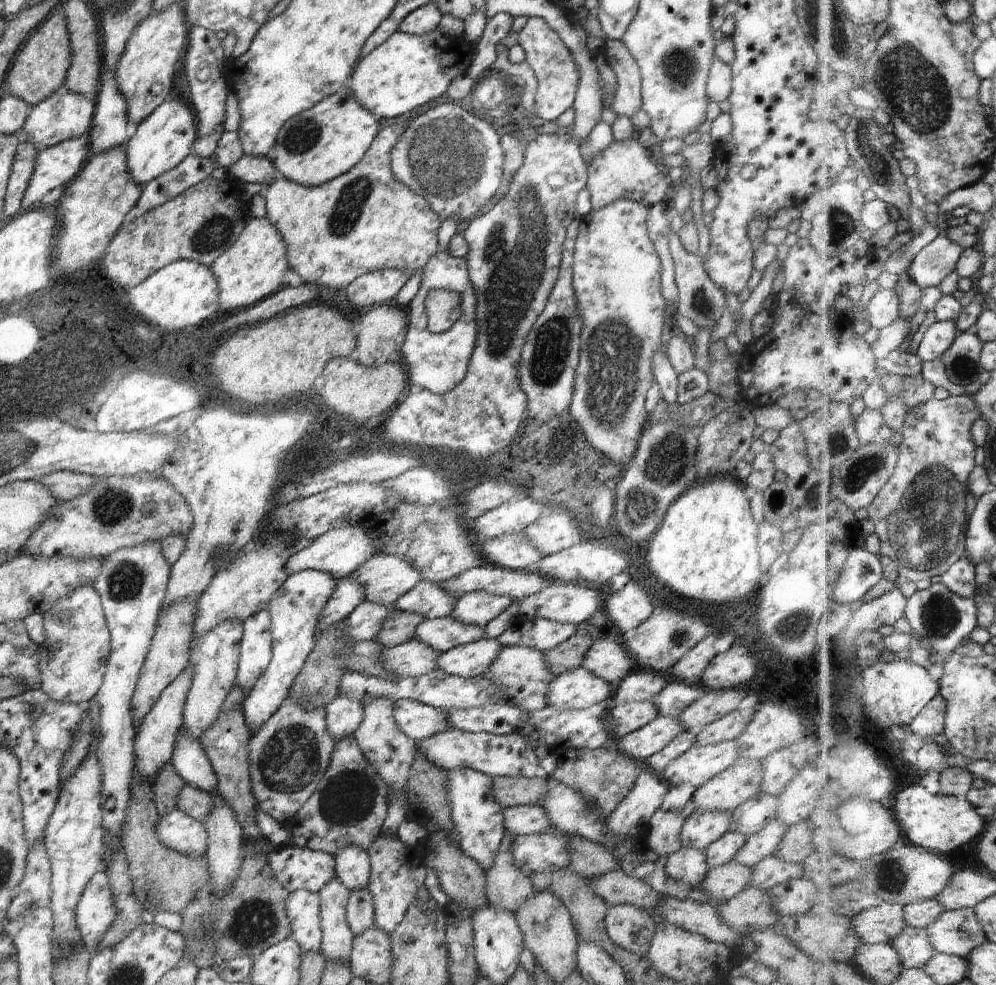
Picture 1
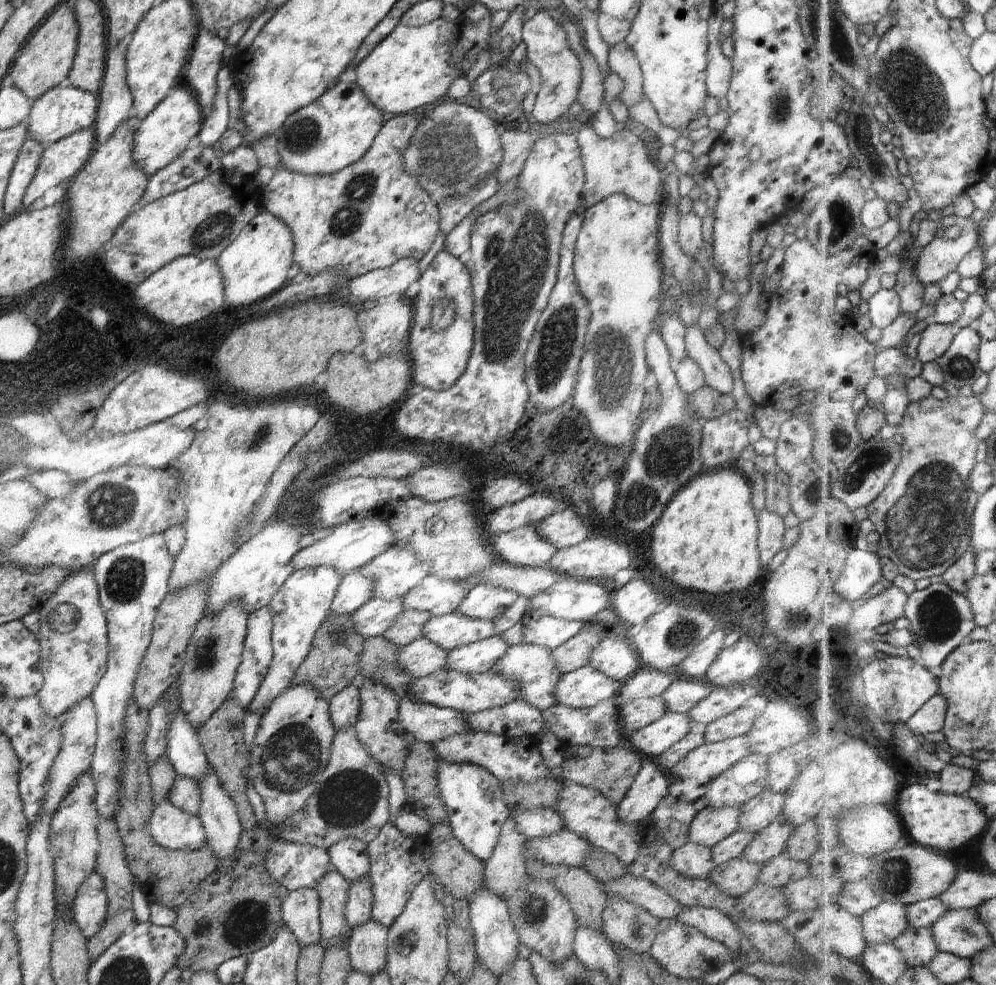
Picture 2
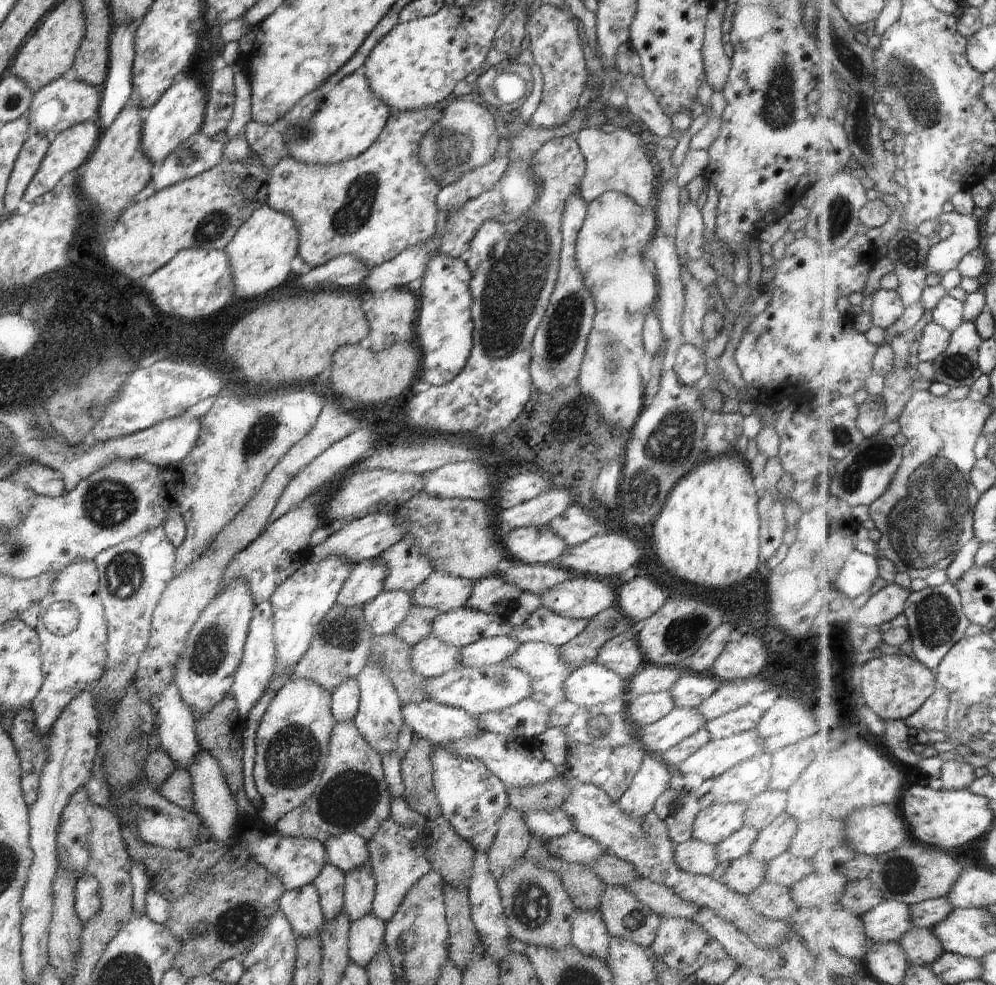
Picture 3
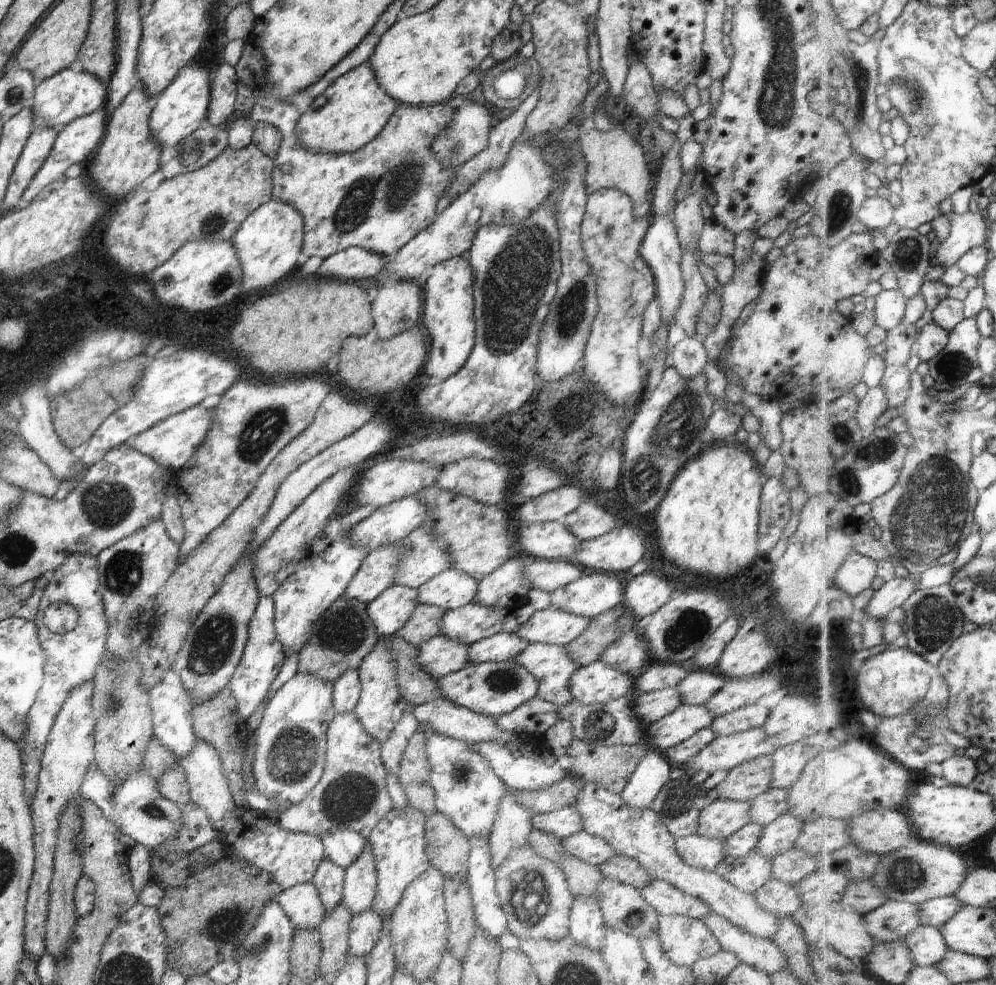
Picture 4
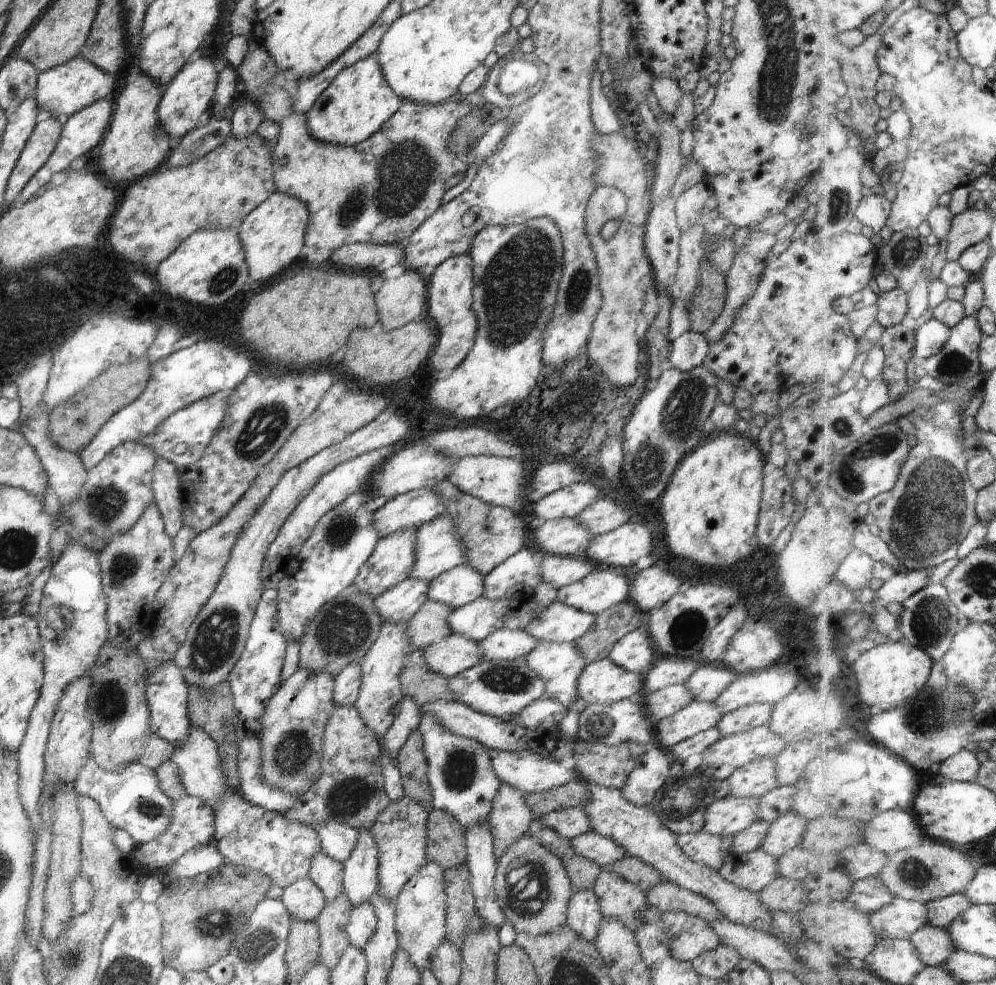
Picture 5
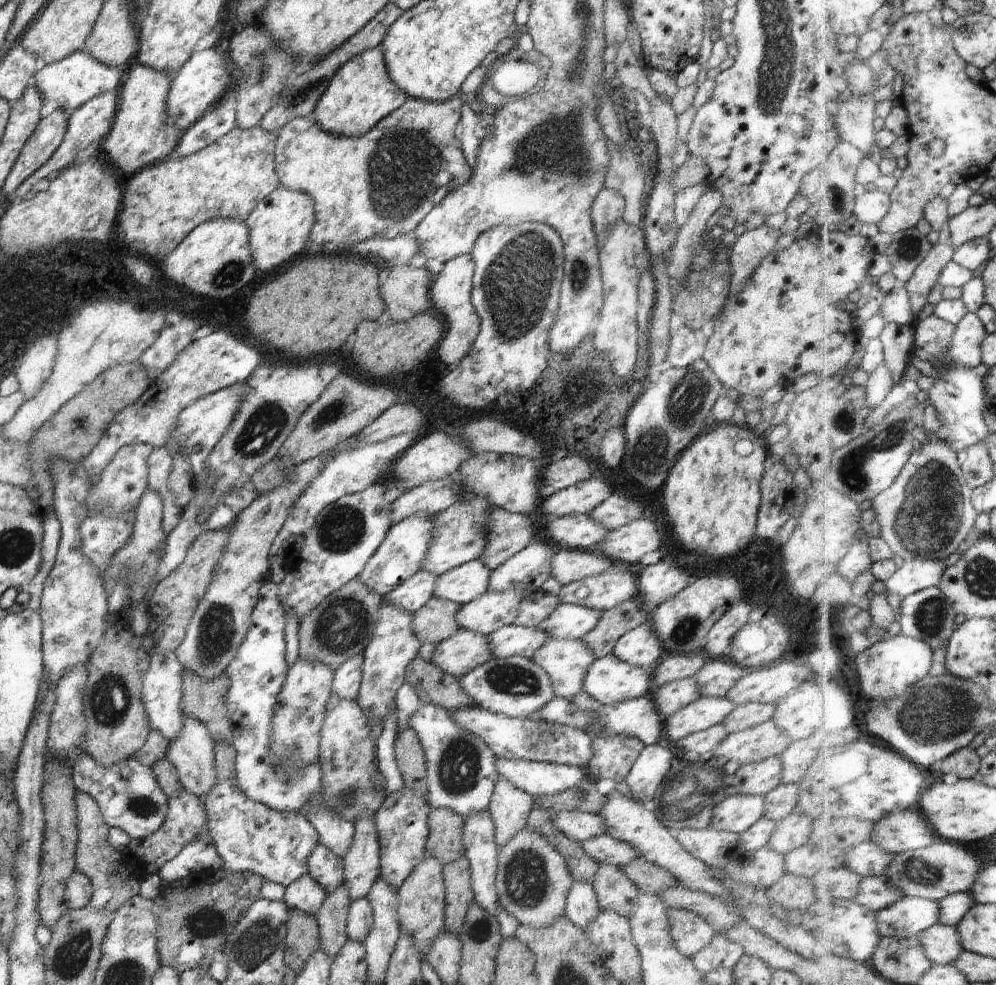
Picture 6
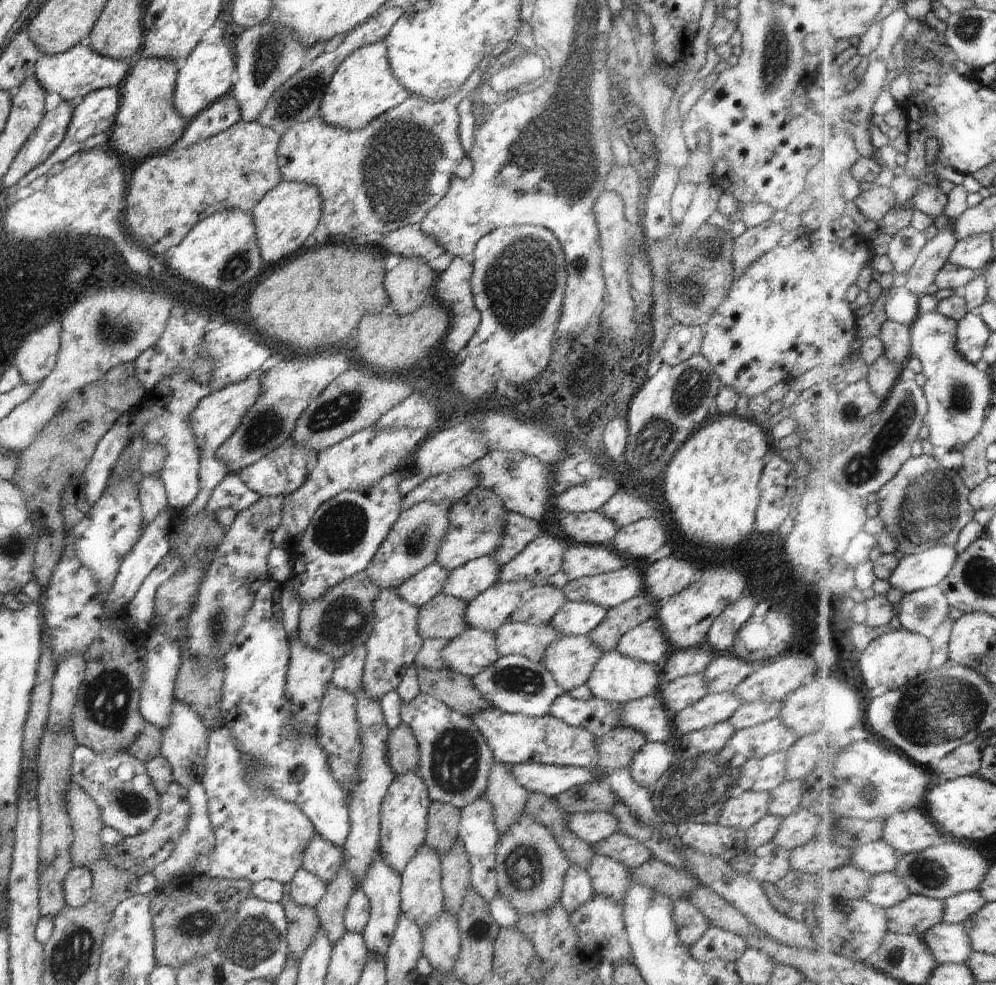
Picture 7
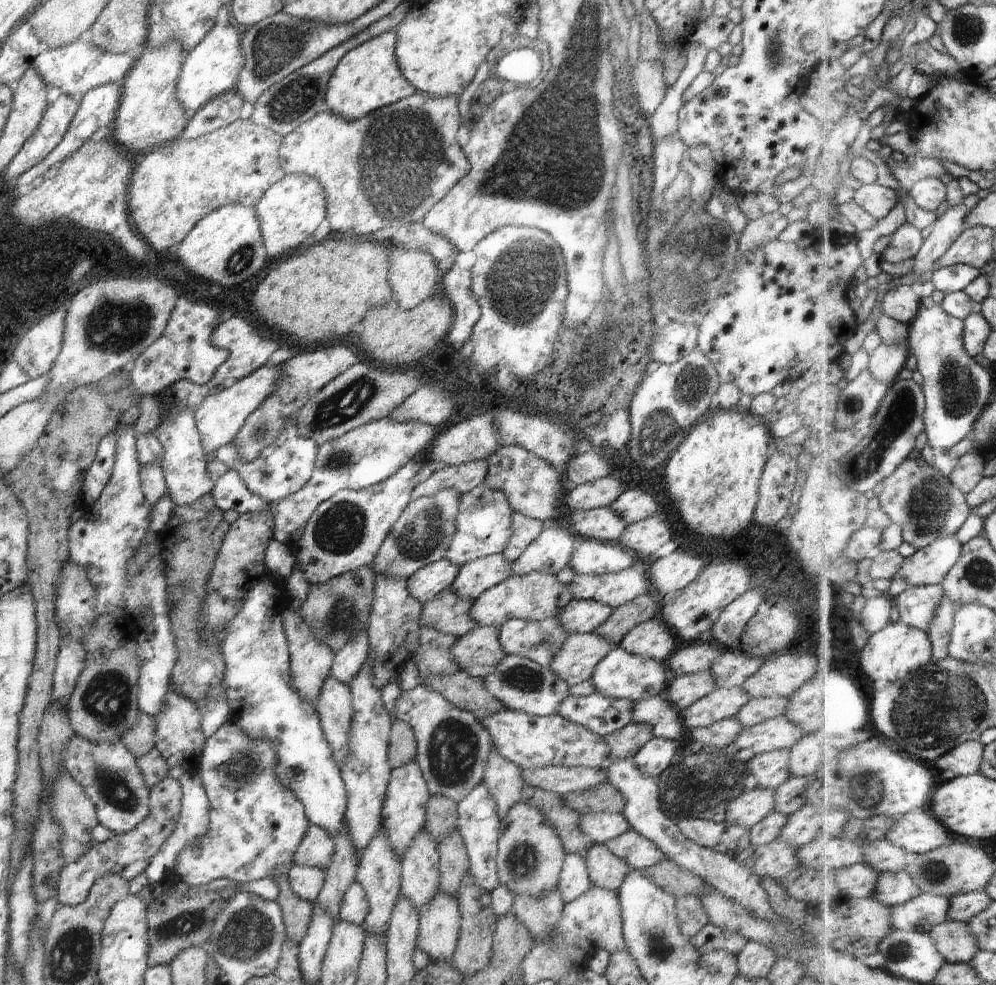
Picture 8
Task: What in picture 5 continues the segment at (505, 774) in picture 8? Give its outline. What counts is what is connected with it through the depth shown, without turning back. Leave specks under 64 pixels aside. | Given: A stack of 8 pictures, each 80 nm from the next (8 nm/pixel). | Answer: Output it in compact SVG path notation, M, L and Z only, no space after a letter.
M502 783L498 794L492 803L488 825L492 833L493 853L497 860L513 845L529 832L529 824L536 818L525 801L525 792L512 788L509 784Z

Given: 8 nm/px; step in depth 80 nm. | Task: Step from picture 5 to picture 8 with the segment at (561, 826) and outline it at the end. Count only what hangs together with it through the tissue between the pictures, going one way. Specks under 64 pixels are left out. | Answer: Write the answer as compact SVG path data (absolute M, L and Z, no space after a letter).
M600 811L580 816L579 829L594 843L604 845L607 840L629 831L631 826L623 813Z

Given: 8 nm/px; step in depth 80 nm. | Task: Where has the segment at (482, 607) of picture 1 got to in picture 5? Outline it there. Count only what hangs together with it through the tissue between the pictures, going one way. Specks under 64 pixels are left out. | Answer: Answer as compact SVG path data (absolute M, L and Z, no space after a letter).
M527 544L484 576L482 597L510 599L516 592L530 592L541 583L544 551Z

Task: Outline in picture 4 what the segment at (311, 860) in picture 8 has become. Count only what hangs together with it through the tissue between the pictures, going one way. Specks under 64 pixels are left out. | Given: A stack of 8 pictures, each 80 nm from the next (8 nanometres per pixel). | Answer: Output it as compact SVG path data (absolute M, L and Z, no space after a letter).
M327 857L322 858L322 862L318 864L318 868L312 876L311 884L314 884L318 890L320 900L327 912L334 910L342 901L344 880L345 869L334 864Z

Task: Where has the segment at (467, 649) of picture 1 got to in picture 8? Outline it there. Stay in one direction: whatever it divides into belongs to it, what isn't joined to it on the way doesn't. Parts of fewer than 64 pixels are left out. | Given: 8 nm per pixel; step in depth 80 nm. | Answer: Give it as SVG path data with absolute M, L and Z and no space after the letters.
M558 617L542 622L507 619L499 627L498 642L506 655L526 657L549 668L554 653L568 635Z

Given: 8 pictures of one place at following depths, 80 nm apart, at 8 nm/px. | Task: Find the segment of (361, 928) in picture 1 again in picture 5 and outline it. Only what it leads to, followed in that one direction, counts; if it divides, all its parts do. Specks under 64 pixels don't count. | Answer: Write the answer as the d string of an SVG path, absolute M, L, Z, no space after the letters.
M359 830L356 848L352 851L350 858L343 862L343 892L352 903L353 908L364 903L371 902L371 896L378 888L378 849L370 831Z

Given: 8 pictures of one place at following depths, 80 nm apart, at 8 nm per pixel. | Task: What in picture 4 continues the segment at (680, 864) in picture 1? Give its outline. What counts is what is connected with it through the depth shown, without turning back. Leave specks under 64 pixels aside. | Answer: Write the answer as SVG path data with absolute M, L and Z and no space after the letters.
M689 835L676 839L675 844L680 858L688 866L715 872L718 864L726 858L724 841L725 839L720 838Z

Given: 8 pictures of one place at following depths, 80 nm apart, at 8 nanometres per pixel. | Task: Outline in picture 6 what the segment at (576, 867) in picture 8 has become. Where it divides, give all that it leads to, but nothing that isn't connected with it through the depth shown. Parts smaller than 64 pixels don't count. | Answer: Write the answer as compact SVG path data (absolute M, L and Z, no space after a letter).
M573 881L566 895L565 917L576 928L586 931L598 913L598 899L592 884Z

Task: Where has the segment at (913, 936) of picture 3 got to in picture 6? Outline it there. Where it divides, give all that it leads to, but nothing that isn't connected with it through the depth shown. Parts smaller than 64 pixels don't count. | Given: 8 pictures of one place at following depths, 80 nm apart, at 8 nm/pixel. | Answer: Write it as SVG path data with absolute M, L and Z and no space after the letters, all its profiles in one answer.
M938 922L918 937L934 965L952 965L965 951L958 927Z

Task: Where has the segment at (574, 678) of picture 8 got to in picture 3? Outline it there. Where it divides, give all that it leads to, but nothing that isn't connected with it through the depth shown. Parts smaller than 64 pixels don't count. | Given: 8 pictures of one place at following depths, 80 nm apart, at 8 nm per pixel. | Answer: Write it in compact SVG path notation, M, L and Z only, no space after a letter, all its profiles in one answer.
M528 642L506 658L506 664L526 672L532 680L530 699L550 709L566 701L564 682L573 671L560 656L557 646L547 643Z

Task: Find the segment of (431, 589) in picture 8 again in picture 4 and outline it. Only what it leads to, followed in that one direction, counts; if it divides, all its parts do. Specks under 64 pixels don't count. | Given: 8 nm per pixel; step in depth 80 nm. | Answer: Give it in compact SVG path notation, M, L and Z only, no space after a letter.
M392 585L371 600L367 604L367 613L374 623L378 636L394 636L410 618L419 603L417 598L417 589Z

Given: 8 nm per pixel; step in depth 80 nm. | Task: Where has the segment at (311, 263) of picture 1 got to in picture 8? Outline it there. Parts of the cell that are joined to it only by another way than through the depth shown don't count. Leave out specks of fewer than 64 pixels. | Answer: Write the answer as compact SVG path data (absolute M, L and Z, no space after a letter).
M415 92L357 121L342 119L328 112L312 117L283 136L279 163L286 175L305 173L322 183L326 195L326 216L332 230L356 228L362 222L364 228L358 230L358 234L372 234L381 228L416 222L428 215L429 210L471 169L470 161L456 139L461 126L456 104L459 100L456 98L460 96L431 97Z

